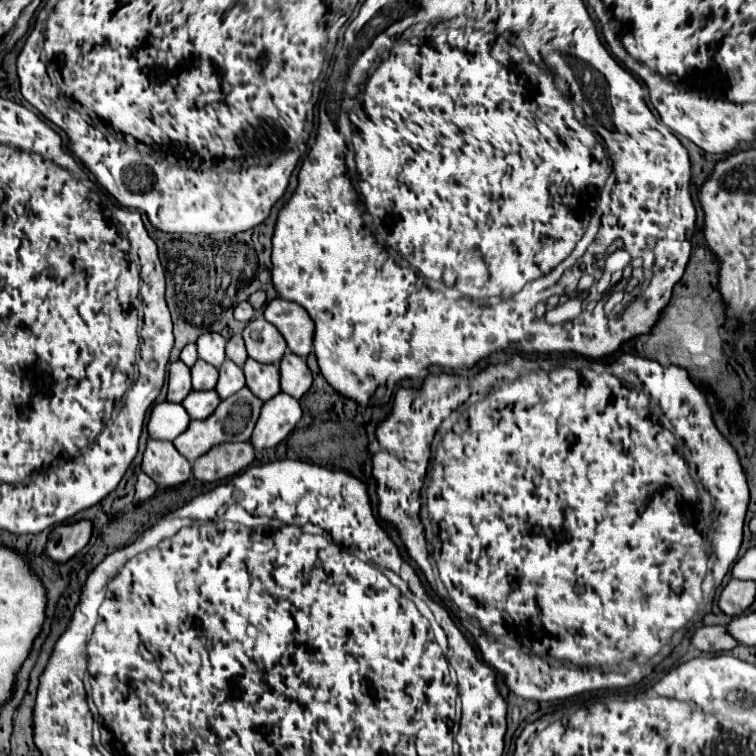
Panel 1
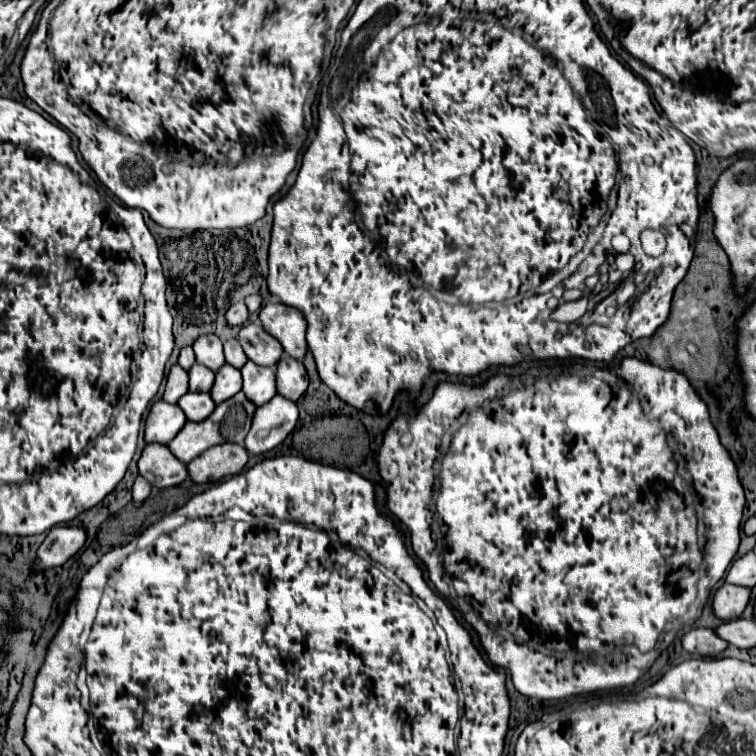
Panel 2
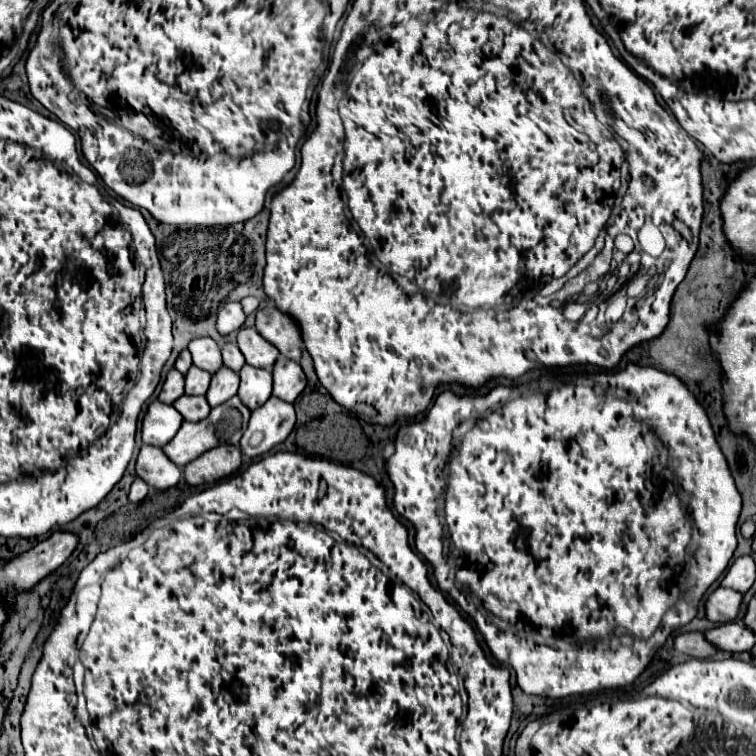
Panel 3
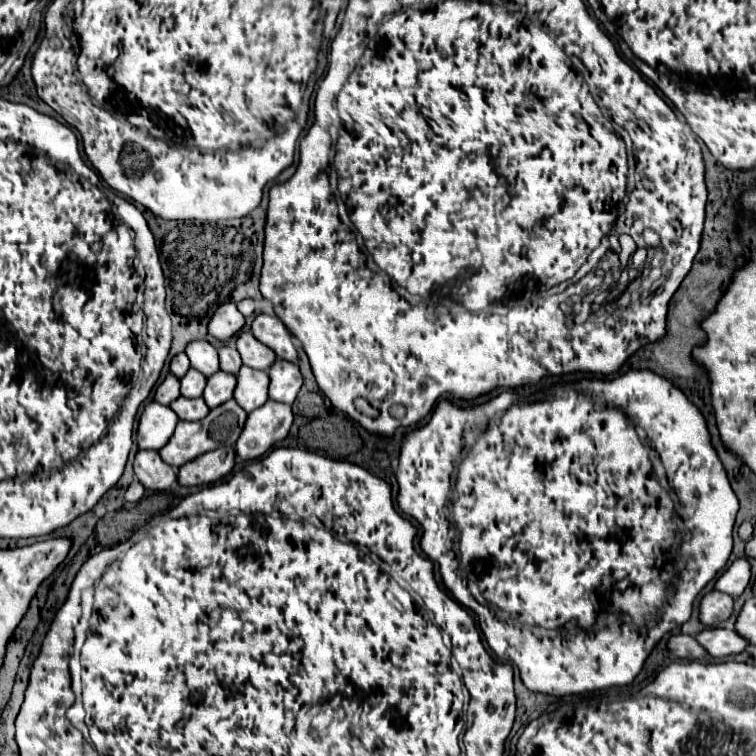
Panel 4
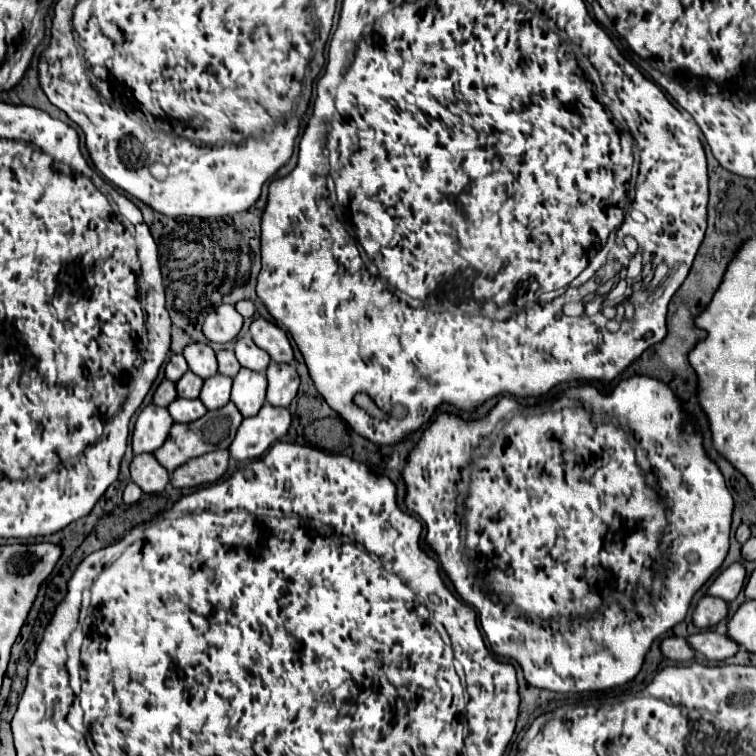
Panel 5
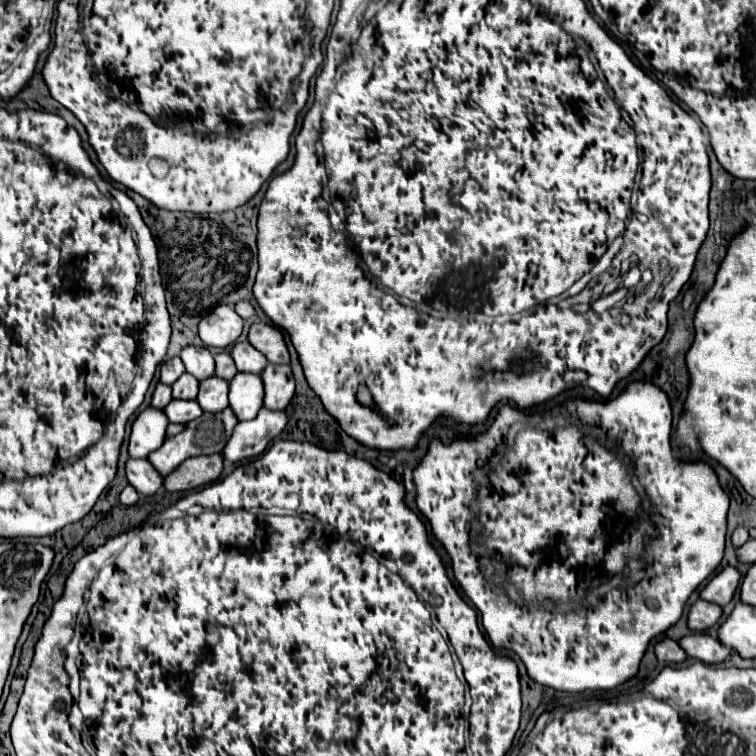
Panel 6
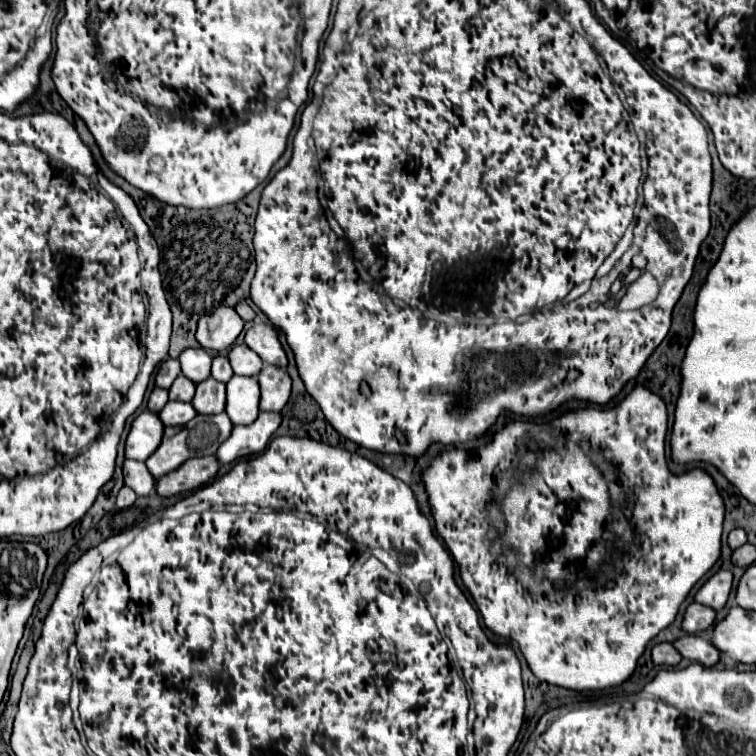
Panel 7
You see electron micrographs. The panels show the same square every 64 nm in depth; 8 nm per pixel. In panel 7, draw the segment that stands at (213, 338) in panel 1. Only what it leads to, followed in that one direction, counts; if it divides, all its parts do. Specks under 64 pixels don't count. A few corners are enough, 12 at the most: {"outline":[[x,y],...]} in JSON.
{"outline":[[186,348],[182,374],[192,382],[210,376],[212,356],[204,348]]}

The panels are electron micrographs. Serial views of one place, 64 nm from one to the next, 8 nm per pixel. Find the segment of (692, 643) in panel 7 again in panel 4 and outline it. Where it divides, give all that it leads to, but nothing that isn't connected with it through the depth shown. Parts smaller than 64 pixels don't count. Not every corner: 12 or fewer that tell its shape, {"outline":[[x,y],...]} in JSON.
{"outline":[[708,628],[696,640],[714,658],[748,646],[734,628]]}

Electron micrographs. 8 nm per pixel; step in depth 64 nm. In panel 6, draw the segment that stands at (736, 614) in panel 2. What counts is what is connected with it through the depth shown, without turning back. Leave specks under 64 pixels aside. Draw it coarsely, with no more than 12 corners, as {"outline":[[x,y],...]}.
{"outline":[[696,600],[688,614],[688,626],[702,632],[722,616],[722,606]]}

